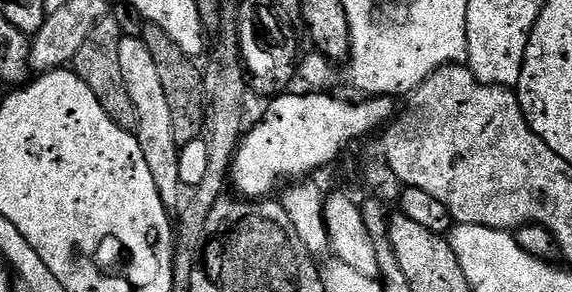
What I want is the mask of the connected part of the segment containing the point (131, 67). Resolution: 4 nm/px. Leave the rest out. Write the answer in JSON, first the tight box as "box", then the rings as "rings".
{"box":[119,36,181,211],"rings":[[[124,36],[119,50],[121,51],[121,79],[125,83],[125,91],[129,91],[129,99],[133,99],[133,107],[137,107],[139,120],[137,136],[141,152],[145,154],[145,163],[149,163],[153,183],[157,183],[157,191],[165,207],[173,211],[181,200],[177,171],[181,147],[173,139],[173,118],[169,116],[169,106],[165,100],[165,90],[161,88],[161,79],[157,75],[157,66],[154,65],[153,55],[149,55],[149,47],[145,47],[142,37]]]}

